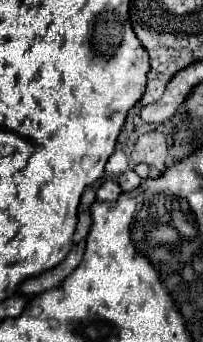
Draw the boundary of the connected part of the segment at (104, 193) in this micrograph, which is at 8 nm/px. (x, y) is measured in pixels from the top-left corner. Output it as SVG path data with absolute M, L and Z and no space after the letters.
M107 178L99 188L97 188L97 200L117 200L121 194L119 184L113 178Z

